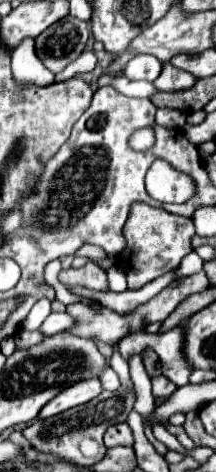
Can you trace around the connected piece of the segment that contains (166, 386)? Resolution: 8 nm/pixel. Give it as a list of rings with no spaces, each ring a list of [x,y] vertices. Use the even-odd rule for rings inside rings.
[[[164,375],[154,378],[151,383],[154,397],[167,397],[177,389],[177,386]]]

